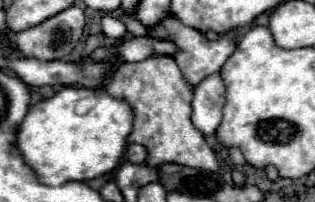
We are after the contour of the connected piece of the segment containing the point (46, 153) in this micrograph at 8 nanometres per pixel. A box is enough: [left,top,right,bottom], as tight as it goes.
[19,87,131,185]

